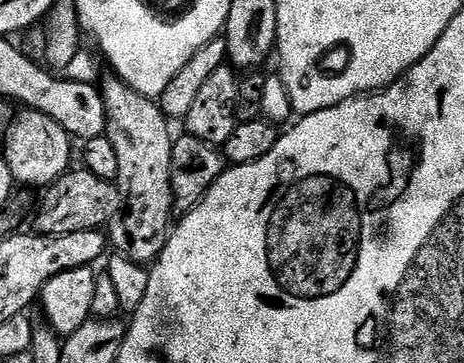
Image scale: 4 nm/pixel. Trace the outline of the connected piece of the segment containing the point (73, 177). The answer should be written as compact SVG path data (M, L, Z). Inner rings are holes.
M85 168L68 171L54 186L46 191L43 207L35 218L34 229L43 236L81 232L82 230L98 230L106 227L119 212L121 190L115 182L106 182L93 176Z

